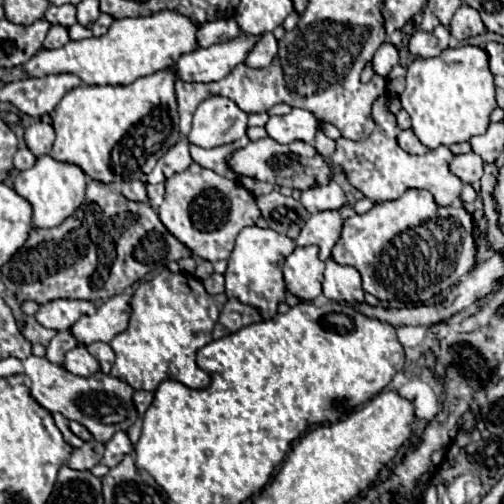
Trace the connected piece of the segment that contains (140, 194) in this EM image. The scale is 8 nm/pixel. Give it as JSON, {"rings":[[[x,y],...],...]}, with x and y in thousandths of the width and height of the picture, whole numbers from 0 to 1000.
{"rings":[[[260,357],[260,361],[248,361],[244,365],[244,389],[252,393],[252,397],[264,397],[264,401],[296,401],[292,397],[292,381],[288,381],[288,365],[284,361],[276,361],[276,357]]]}

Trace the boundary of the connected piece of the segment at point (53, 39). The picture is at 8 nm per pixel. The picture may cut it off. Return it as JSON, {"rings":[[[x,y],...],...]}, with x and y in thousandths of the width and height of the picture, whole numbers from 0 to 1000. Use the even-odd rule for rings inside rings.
{"rings":[[[101,52],[101,60],[93,63],[93,75],[85,83],[85,95],[97,95],[97,99],[109,99],[109,95],[121,95],[137,83],[137,67],[133,67],[133,56],[125,52]]]}

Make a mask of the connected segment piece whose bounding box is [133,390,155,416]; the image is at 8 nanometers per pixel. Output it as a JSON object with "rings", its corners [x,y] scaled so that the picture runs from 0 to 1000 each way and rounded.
{"rings":[[[268,778],[268,786],[264,786],[264,798],[268,798],[268,810],[272,810],[272,817],[284,825],[288,821],[288,813],[296,810],[296,802],[304,798],[304,778]]]}

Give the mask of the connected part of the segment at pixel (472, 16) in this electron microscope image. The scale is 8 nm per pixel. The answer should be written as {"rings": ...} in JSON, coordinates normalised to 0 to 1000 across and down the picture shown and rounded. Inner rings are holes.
{"rings":[[[919,8],[895,48],[891,48],[891,60],[895,60],[895,71],[903,71],[907,79],[927,79],[935,71],[946,71],[946,67],[958,67],[962,63],[962,48],[954,44],[954,32],[946,20],[938,20],[935,12]]]}

